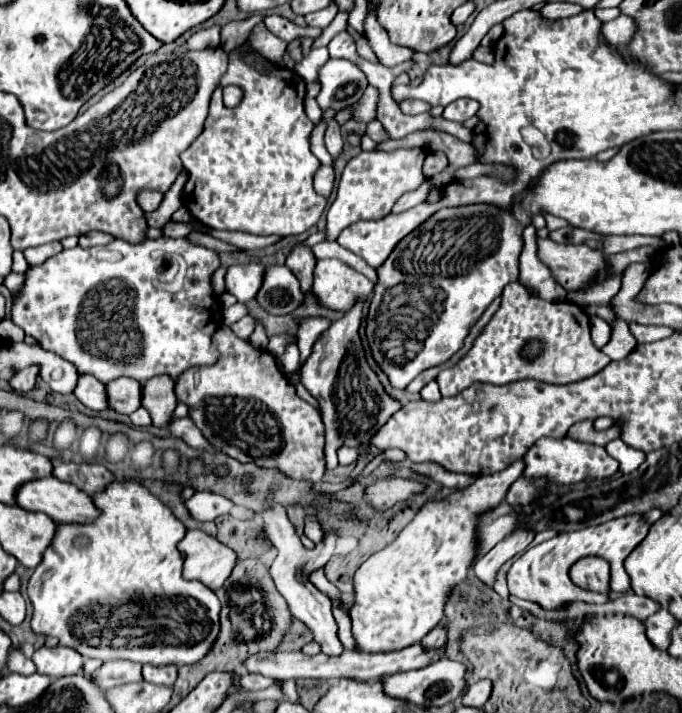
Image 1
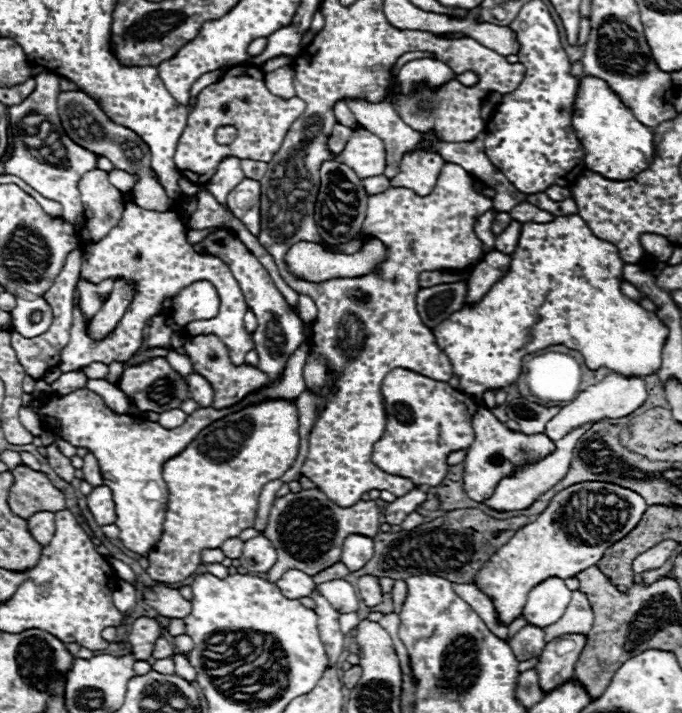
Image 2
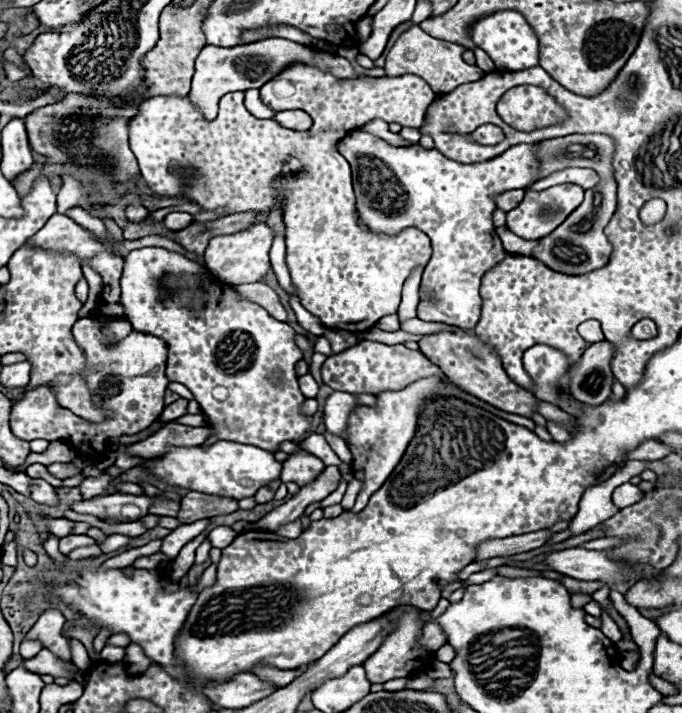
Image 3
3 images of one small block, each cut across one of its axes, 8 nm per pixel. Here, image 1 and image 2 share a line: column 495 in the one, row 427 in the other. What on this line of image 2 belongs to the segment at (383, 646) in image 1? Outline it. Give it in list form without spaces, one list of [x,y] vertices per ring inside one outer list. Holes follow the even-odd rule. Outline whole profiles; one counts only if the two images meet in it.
[[[480,406],[474,414],[474,432],[474,444],[468,448],[468,454],[464,458],[464,484],[466,494],[476,502],[484,502],[488,496],[492,496],[498,482],[510,476],[524,462],[538,462],[556,452],[556,442],[550,440],[546,434],[526,436],[522,432],[512,432],[486,406]],[[498,458],[502,458],[502,462],[498,462]]]

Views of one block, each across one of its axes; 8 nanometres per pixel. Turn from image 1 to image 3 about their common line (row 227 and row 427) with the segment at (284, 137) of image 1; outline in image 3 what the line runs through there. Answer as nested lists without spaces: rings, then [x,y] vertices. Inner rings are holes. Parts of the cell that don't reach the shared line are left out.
[[[138,248],[130,250],[124,256],[124,270],[120,278],[122,286],[122,306],[126,310],[126,318],[134,326],[134,330],[140,330],[144,334],[152,334],[162,338],[168,344],[168,364],[166,374],[174,382],[182,382],[192,394],[194,400],[200,404],[202,414],[208,418],[208,428],[212,434],[202,444],[208,448],[214,444],[214,440],[232,440],[240,444],[254,444],[264,450],[276,452],[282,442],[296,442],[300,444],[308,434],[312,434],[312,416],[302,414],[304,396],[298,388],[298,376],[296,376],[296,364],[302,360],[302,350],[294,344],[294,328],[290,328],[286,322],[280,322],[272,318],[264,308],[252,302],[240,302],[236,300],[236,294],[230,290],[228,284],[218,282],[214,286],[214,294],[210,294],[206,308],[202,312],[192,312],[186,308],[186,296],[180,296],[178,300],[170,302],[166,300],[166,292],[158,288],[158,278],[164,274],[180,274],[182,282],[196,284],[196,274],[200,274],[204,266],[176,254],[168,252],[164,248]],[[272,372],[280,372],[276,382],[272,378]],[[216,388],[222,388],[226,394],[216,398]]]

